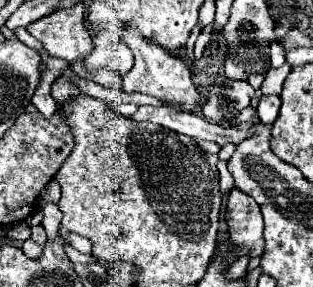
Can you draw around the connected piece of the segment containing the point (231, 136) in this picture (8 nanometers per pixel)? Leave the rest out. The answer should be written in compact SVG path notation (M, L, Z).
M142 105L130 119L152 121L152 123L164 125L168 129L174 129L176 133L186 133L188 137L194 137L194 139L210 139L210 141L216 141L220 147L230 143L230 141L240 143L244 137L250 135L248 129L222 127L218 123L208 123L204 117L200 117L196 113L174 111L174 109L168 109L168 107Z

